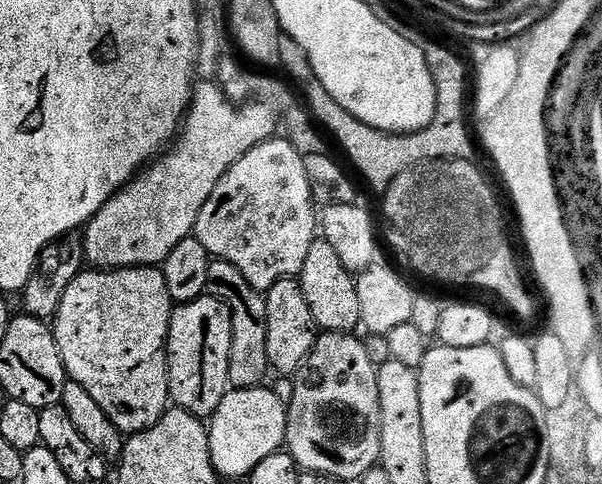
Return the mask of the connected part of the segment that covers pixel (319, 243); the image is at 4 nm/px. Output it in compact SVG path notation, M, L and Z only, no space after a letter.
M318 237L307 252L307 261L300 273L303 297L311 308L311 317L318 328L325 333L353 333L361 327L359 293L354 272L348 271L339 261L335 249L324 237Z

